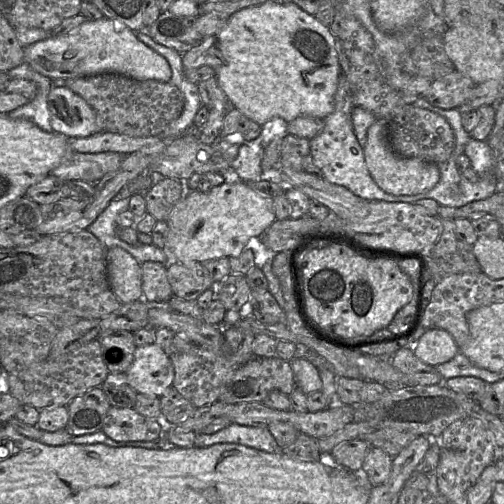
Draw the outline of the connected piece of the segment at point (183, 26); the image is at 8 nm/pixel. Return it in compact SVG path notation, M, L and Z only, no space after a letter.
M164 11L148 27L148 35L157 43L184 54L204 41L195 31L194 20Z

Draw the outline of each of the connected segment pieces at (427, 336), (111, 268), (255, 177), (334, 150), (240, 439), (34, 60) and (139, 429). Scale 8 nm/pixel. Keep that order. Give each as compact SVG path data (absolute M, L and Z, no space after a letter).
M440 328L427 329L415 344L414 354L430 366L448 362L459 352L453 336Z
M112 247L107 250L109 285L122 304L143 298L141 266L126 250Z
M261 135L253 141L246 141L238 151L236 158L231 162L231 168L237 173L243 182L260 181L261 179L281 182L281 174L278 171L264 174L261 161L265 147L261 143Z
M341 72L334 96L334 111L323 119L325 126L322 132L310 139L314 164L321 170L324 179L346 187L363 199L415 203L414 196L421 196L421 193L416 195L392 195L382 190L371 177L366 166L363 148L359 144L353 129L352 110L354 107L349 82Z
M231 423L213 434L198 433L194 446L207 447L214 444L233 443L244 445L267 453L282 453L272 434L265 425L244 426Z
M106 17L87 20L67 35L49 36L46 40L24 47L24 62L35 72L52 80L116 73L138 81L166 83L172 76L171 67L163 56L138 40L135 32L123 23Z
M110 406L102 431L115 441L159 441L164 439L166 425L161 419L151 419L133 408Z

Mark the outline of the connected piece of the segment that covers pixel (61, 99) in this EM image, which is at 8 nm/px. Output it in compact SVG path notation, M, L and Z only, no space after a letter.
M54 86L48 94L50 124L55 133L85 137L102 132L93 109L65 86Z

